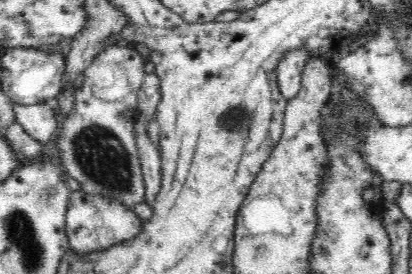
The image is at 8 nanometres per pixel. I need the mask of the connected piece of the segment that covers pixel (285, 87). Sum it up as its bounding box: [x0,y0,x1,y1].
[277,49,312,100]

